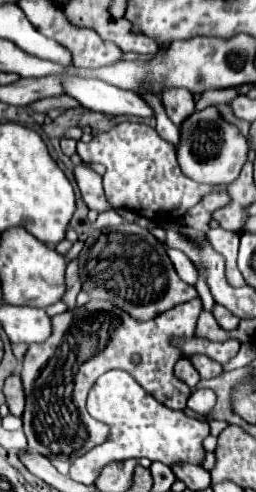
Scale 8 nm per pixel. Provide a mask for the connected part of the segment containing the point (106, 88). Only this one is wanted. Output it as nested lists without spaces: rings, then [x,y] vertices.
[[[66,79],[66,93],[80,101],[82,107],[100,113],[112,115],[128,115],[128,117],[154,117],[154,109],[140,95],[132,95],[132,91],[118,89],[104,81],[96,79]]]

